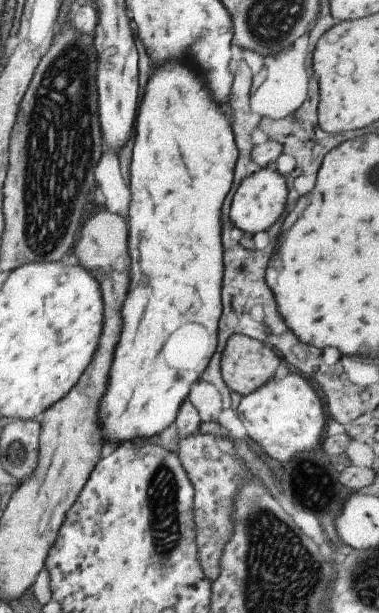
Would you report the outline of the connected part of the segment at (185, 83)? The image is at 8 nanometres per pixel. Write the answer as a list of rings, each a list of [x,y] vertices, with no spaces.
[[[173,61],[173,63],[167,63],[167,65],[161,65],[161,67],[157,67],[157,69],[153,69],[151,71],[151,75],[149,75],[149,79],[147,79],[147,85],[145,85],[145,93],[143,93],[143,99],[141,99],[141,103],[139,103],[139,109],[137,109],[137,115],[135,115],[135,129],[133,129],[133,149],[131,149],[131,173],[129,173],[129,209],[127,209],[127,229],[129,229],[129,233],[127,233],[127,253],[129,253],[129,259],[131,259],[131,267],[129,267],[129,289],[127,289],[127,297],[123,299],[123,305],[121,305],[121,317],[123,317],[123,321],[121,321],[121,333],[119,333],[119,341],[117,341],[117,345],[115,345],[115,351],[113,351],[113,361],[111,361],[111,373],[107,375],[107,389],[105,389],[105,393],[103,393],[103,399],[99,399],[99,407],[98,407],[98,423],[100,424],[100,429],[102,430],[102,441],[104,443],[116,443],[121,445],[123,442],[139,442],[139,441],[155,441],[157,438],[157,434],[161,433],[165,427],[169,427],[169,425],[174,423],[174,419],[179,409],[179,406],[182,404],[182,401],[186,398],[186,395],[189,393],[189,388],[191,383],[195,380],[199,379],[201,372],[207,367],[209,358],[213,355],[217,345],[217,332],[218,332],[218,321],[219,321],[219,313],[221,313],[221,299],[219,299],[219,291],[221,291],[221,275],[223,275],[223,263],[221,263],[221,251],[223,251],[223,247],[221,247],[221,239],[219,239],[219,211],[221,211],[221,203],[223,203],[223,197],[227,195],[227,191],[229,191],[229,187],[231,187],[231,175],[233,175],[233,165],[235,165],[235,157],[237,157],[237,149],[235,149],[235,143],[233,143],[233,133],[231,133],[231,129],[229,129],[229,121],[227,121],[227,117],[223,117],[223,111],[211,101],[211,95],[207,93],[207,89],[205,89],[205,85],[203,85],[203,81],[201,81],[201,77],[191,69],[191,67],[187,67],[187,65],[179,65],[177,61]]]

